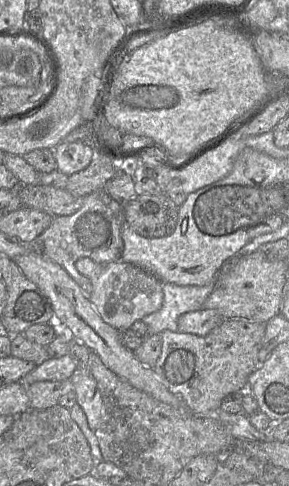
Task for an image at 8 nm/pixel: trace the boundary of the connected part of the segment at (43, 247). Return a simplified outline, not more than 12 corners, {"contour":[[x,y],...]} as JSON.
{"contour":[[104,189],[29,245],[90,296],[76,262],[121,260],[124,208]]}

